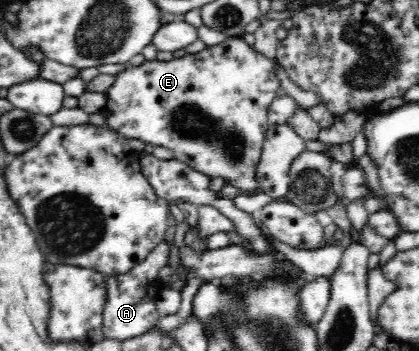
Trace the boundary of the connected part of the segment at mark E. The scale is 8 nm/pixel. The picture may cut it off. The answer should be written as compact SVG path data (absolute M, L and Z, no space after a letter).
M227 37L218 45L206 46L202 51L194 54L186 54L181 58L173 58L169 61L146 60L139 66L129 65L124 71L116 74L116 81L112 87L108 87L102 94L106 96L106 107L102 114L104 115L109 127L122 138L137 139L144 144L152 144L152 146L162 146L169 149L174 154L174 158L186 166L190 166L192 170L208 176L208 178L220 177L226 180L228 186L240 189L243 195L254 196L260 194L258 181L256 180L257 166L261 159L263 144L266 139L268 125L267 118L268 106L276 97L279 88L279 81L274 72L275 59L266 57L262 53L256 51L253 46L244 42L242 37Z

